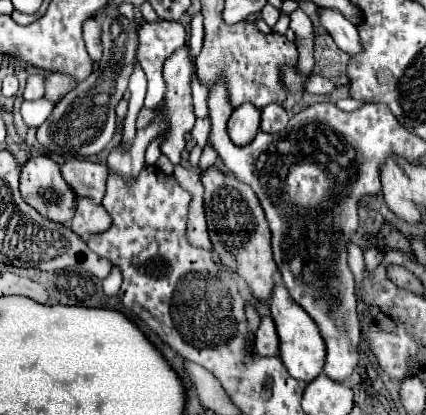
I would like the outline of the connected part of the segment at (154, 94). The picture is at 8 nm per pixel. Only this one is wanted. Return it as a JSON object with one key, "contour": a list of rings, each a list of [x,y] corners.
{"contour":[[[174,21],[162,23],[144,23],[140,29],[140,47],[138,61],[148,77],[146,105],[158,105],[164,97],[164,79],[162,63],[164,59],[182,47],[186,41],[186,31]]]}

